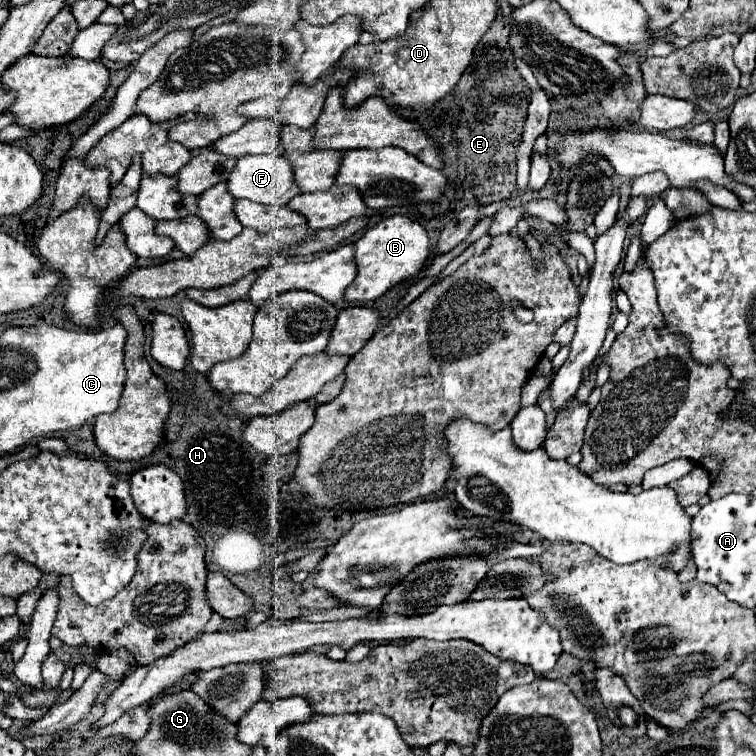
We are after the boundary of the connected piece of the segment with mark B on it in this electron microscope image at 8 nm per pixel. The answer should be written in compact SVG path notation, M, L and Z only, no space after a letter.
M390 216L370 228L356 244L356 262L358 274L346 290L346 300L350 302L368 302L380 298L392 286L416 276L430 258L430 238L426 228L406 216Z

